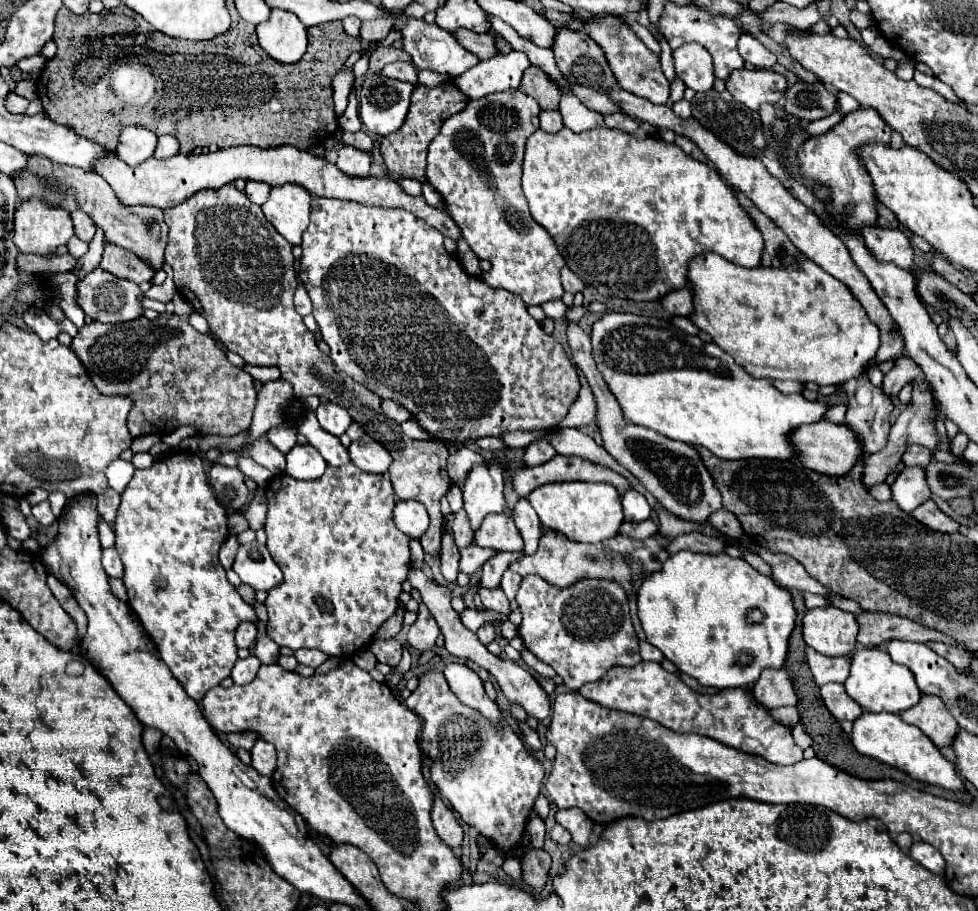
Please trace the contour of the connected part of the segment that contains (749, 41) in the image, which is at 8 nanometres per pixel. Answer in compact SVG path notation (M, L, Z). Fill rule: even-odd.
M742 33L740 41L738 41L738 51L744 61L750 61L758 69L772 69L778 61L772 51L768 51L758 39L754 39L748 33Z

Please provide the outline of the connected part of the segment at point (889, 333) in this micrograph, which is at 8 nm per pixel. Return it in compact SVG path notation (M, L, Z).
M610 91L608 97L622 109L622 113L638 119L638 121L648 121L650 125L654 127L666 127L666 129L672 129L676 135L684 135L688 139L692 139L700 149L702 153L708 157L708 161L714 163L714 167L718 169L718 173L726 179L726 183L734 189L738 189L740 193L744 193L746 197L750 197L754 201L754 205L764 213L768 215L786 235L788 239L808 257L808 259L814 259L822 269L826 269L826 273L834 275L836 279L840 279L842 283L846 283L850 287L850 291L854 293L854 297L862 303L862 307L866 309L868 317L878 325L880 329L880 349L876 353L876 363L884 363L888 359L900 359L904 355L904 339L902 335L898 335L898 325L894 323L894 319L890 319L890 313L886 311L886 305L878 299L876 291L870 287L868 279L862 275L862 271L858 267L854 267L854 261L846 249L846 245L832 233L828 231L820 219L800 201L796 201L786 189L784 185L774 179L768 169L754 157L748 157L746 155L738 155L734 153L732 147L728 147L726 143L722 143L718 137L714 137L710 131L706 131L702 125L698 125L692 117L690 119L680 119L672 109L670 105L656 105L656 103L650 103L648 99L642 99L642 97L636 97L628 91Z

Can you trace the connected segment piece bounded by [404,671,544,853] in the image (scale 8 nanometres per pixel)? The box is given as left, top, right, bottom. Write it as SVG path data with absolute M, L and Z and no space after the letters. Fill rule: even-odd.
M440 671L424 673L416 691L404 703L422 719L420 749L432 759L430 775L440 793L460 813L464 823L486 835L504 853L514 853L520 847L526 819L540 793L544 767L504 719L504 731L496 733L478 711L460 703Z

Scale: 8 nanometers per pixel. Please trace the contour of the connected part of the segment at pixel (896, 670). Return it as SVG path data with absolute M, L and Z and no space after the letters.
M862 649L852 657L850 677L846 679L846 691L848 695L864 709L872 713L888 711L888 713L902 713L910 707L914 707L922 693L918 691L918 685L914 683L914 675L906 671L900 663L894 663L886 651L880 649Z

